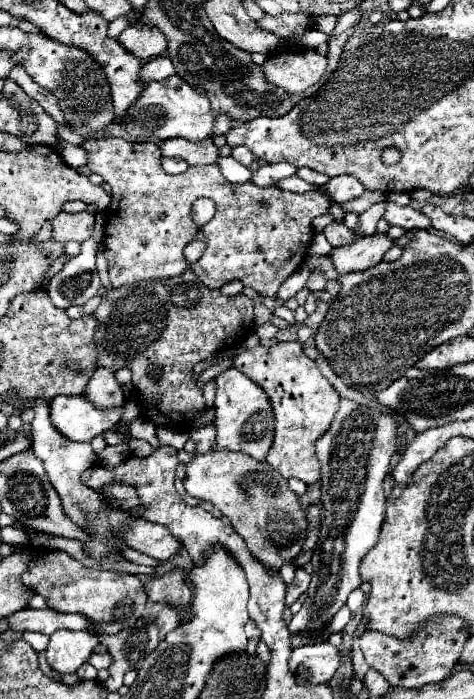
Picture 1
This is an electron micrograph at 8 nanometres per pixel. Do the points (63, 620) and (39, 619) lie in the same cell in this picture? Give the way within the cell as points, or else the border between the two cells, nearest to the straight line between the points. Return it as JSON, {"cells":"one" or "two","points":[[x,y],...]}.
{"cells":"one","points":[[51,618]]}

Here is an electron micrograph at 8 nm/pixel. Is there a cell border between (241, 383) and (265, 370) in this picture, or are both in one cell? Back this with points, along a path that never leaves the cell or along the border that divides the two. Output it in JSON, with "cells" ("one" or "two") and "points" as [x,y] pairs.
{"cells":"two","points":[[233,367],[250,376],[263,388],[266,395],[269,396],[269,400],[271,400],[273,412],[275,413],[275,433],[273,445],[266,459]]}

